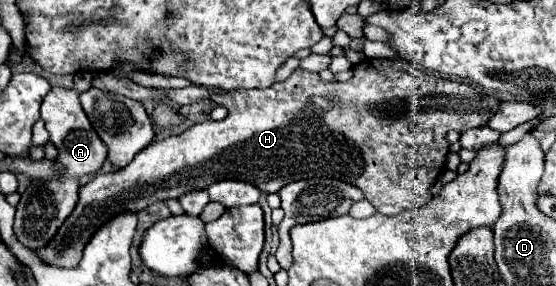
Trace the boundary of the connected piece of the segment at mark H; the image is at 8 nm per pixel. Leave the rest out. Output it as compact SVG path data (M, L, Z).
M365 58L363 62L359 62L357 66L353 66L353 78L347 80L347 82L323 82L319 78L319 74L311 74L311 72L305 72L301 68L297 68L285 82L279 82L279 84L273 84L271 88L265 88L265 90L231 90L231 92L225 92L225 94L216 94L214 92L208 92L203 88L195 88L195 86L189 86L185 88L163 90L163 88L143 88L131 80L123 80L123 78L115 78L111 72L105 72L101 74L99 78L93 80L93 86L103 90L103 92L113 92L113 94L121 94L121 96L127 96L127 98L133 98L137 102L143 102L147 98L151 100L159 100L160 97L163 99L170 99L179 105L187 105L198 102L200 99L209 99L213 103L219 106L225 106L229 110L227 118L221 120L221 122L205 122L205 124L195 124L191 130L185 130L183 134L177 134L177 136L169 136L161 142L153 142L149 144L147 148L143 148L143 152L139 152L131 164L127 164L125 168L121 170L115 170L111 174L97 174L91 182L87 182L85 186L81 186L81 192L79 192L79 202L75 206L75 210L67 216L67 220L63 222L63 226L57 230L57 234L49 240L47 246L43 248L37 248L35 254L41 258L41 262L49 264L49 266L57 266L57 268L75 268L83 256L83 248L85 244L91 240L91 236L95 234L95 230L99 230L105 222L109 222L111 218L115 218L119 212L125 214L125 212L141 212L145 210L149 204L155 204L155 202L163 202L163 200L171 200L171 198L181 198L183 194L187 192L195 192L195 190L205 190L209 188L213 182L217 180L241 180L241 182L249 182L249 184L255 184L259 190L263 192L279 192L285 184L289 182L295 182L295 180L303 180L303 178L313 178L313 176L327 176L327 178L337 178L337 180L343 180L347 184L353 184L357 186L365 198L377 208L379 214L385 214L385 216L395 216L399 212L405 212L405 210L411 210L411 208L419 208L423 204L427 204L433 196L429 194L429 188L431 184L437 180L437 176L443 172L445 168L445 152L449 150L449 144L445 142L445 134L449 130L457 130L457 132L463 132L463 130L469 130L469 128L479 128L483 126L491 116L493 112L497 110L497 100L493 96L487 96L487 94L481 94L477 90L461 90L461 82L453 82L453 80L443 80L443 78L437 78L437 76L429 76L425 74L419 66L411 64L409 60L369 60Z

